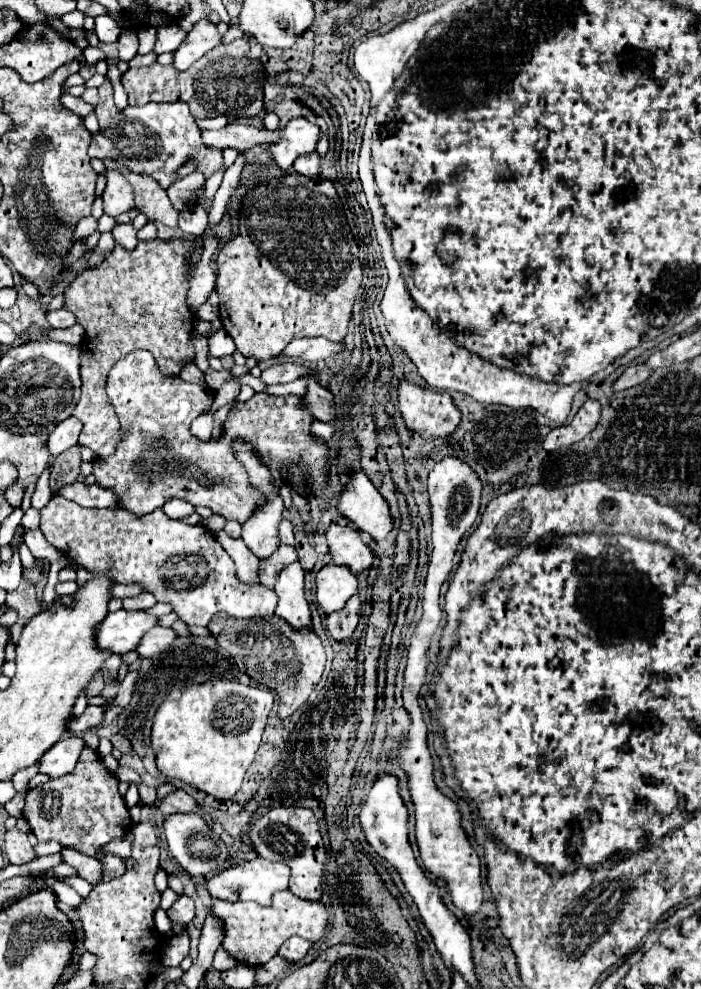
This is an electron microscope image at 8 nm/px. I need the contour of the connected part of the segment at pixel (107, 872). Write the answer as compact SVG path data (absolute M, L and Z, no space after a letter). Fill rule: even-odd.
M97 856L103 862L103 880L111 880L113 876L121 876L121 872L125 872L125 864L123 858L119 856Z

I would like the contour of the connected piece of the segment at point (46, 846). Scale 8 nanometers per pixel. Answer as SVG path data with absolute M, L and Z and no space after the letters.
M49 841L47 843L38 843L34 850L38 856L48 856L55 853L59 853L62 850L62 846L56 841Z

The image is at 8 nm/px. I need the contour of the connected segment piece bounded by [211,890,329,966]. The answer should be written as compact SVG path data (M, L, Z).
M289 890L277 892L277 896L273 896L273 904L267 908L253 902L215 900L211 910L225 922L227 934L223 940L223 948L231 956L235 956L237 962L247 966L261 966L269 962L289 936L303 936L311 942L317 942L329 924L329 912L321 902L297 898Z

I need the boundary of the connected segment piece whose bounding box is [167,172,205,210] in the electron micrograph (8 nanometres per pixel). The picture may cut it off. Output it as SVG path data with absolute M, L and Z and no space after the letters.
M189 174L185 178L179 178L177 182L173 182L169 188L167 188L167 194L169 194L169 200L173 204L175 210L185 210L189 206L189 202L193 200L193 192L197 188L201 188L205 182L205 178L201 174Z

